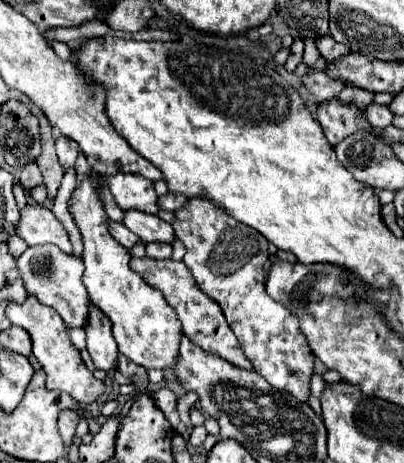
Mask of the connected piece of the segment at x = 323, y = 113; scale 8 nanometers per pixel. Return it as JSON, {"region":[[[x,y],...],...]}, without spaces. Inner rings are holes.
{"region":[[[330,98],[318,106],[318,122],[324,130],[324,136],[332,146],[342,142],[354,132],[370,132],[372,126],[366,118],[366,110],[356,104],[342,102],[340,98]]]}

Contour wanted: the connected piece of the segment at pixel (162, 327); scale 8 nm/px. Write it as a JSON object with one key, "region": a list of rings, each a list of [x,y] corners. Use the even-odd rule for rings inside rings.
{"region":[[[88,176],[76,186],[68,200],[68,210],[82,232],[84,240],[84,286],[90,294],[90,300],[112,320],[112,332],[118,344],[118,350],[130,358],[134,364],[144,366],[146,370],[168,370],[178,356],[180,344],[180,322],[176,312],[164,300],[162,292],[152,288],[140,278],[138,272],[130,268],[130,252],[114,240],[108,228],[108,216],[104,212],[104,202],[100,198],[100,176]]]}

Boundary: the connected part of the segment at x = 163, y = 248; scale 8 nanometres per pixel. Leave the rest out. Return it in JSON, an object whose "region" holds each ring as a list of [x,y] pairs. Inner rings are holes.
{"region":[[[160,242],[146,244],[146,256],[156,258],[156,260],[168,260],[168,258],[172,258],[172,246],[170,244],[160,244]]]}

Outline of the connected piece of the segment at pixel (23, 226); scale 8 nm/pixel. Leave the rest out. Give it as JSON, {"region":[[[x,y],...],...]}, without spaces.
{"region":[[[26,204],[20,210],[20,220],[16,226],[16,234],[26,240],[28,246],[38,244],[56,244],[62,252],[72,254],[72,244],[68,240],[66,230],[56,220],[52,210],[38,206],[38,204]]]}

